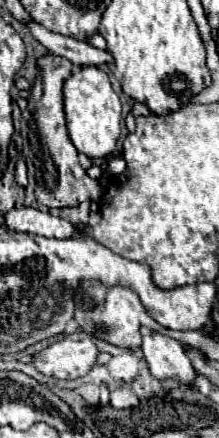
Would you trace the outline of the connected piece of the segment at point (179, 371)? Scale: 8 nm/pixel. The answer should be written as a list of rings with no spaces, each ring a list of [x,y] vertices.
[[[141,328],[143,336],[143,354],[149,364],[151,374],[157,380],[177,380],[181,386],[195,388],[195,368],[187,358],[183,346],[169,336],[153,332],[149,328]]]

